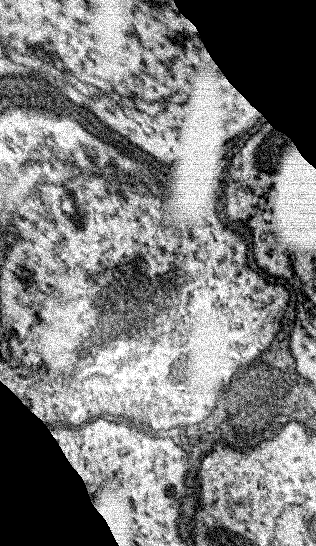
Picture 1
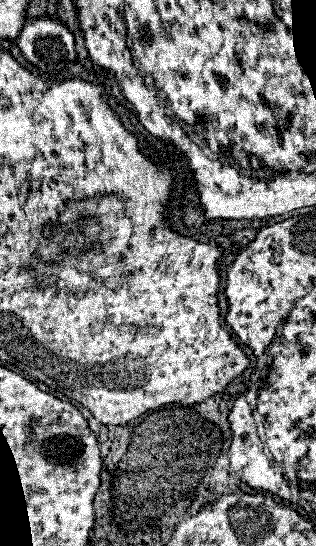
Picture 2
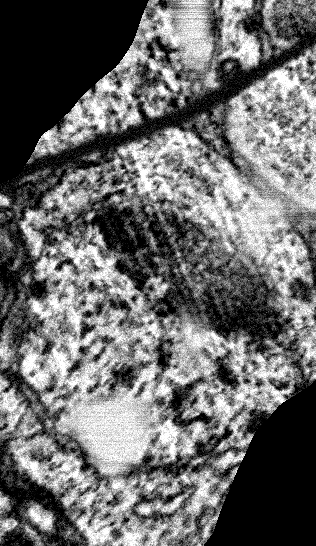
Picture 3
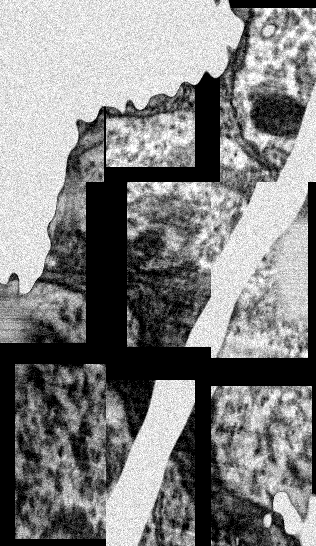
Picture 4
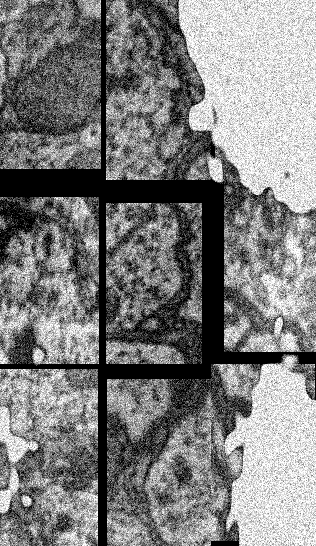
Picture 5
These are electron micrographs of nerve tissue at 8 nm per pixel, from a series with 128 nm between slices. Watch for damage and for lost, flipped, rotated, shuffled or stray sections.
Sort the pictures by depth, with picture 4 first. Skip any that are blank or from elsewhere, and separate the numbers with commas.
4, 2, 5, 1, 3

